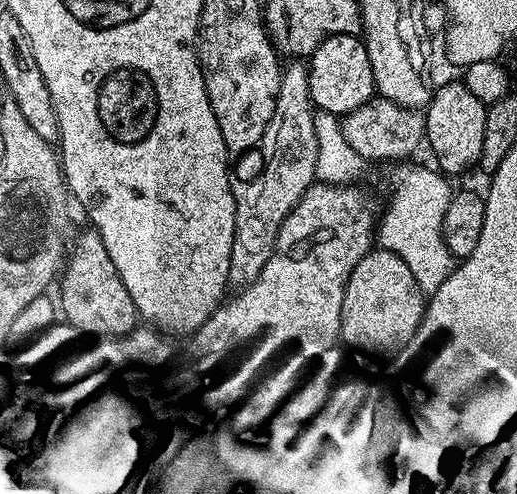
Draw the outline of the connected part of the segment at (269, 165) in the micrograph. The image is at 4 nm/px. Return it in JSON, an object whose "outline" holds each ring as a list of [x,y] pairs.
{"outline":[[[295,60],[282,67],[279,75],[279,91],[277,92],[277,108],[273,108],[273,120],[269,120],[269,128],[265,128],[265,136],[261,143],[263,150],[263,171],[252,182],[238,183],[235,190],[235,235],[233,236],[233,256],[229,256],[228,283],[232,287],[242,288],[250,284],[265,268],[265,260],[269,260],[271,249],[275,246],[277,236],[281,232],[281,224],[293,212],[293,208],[305,196],[305,192],[316,181],[317,168],[317,128],[313,128],[316,107],[311,101],[309,92],[309,76],[307,66]]]}

